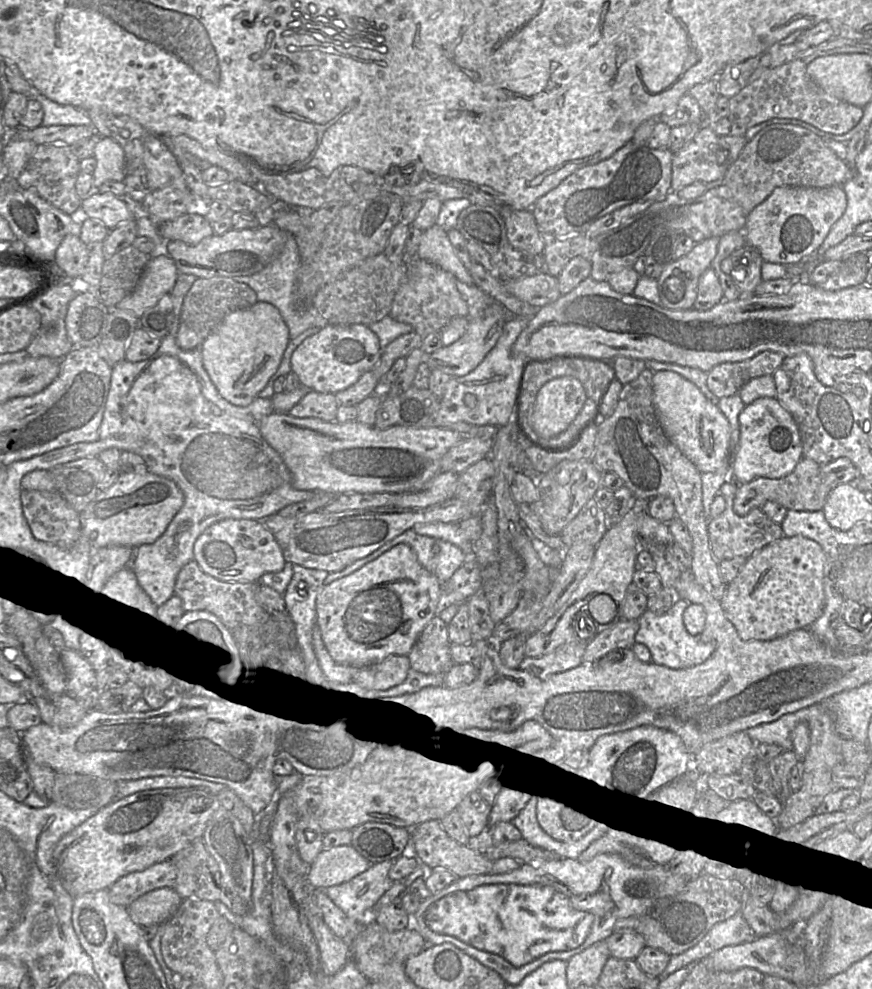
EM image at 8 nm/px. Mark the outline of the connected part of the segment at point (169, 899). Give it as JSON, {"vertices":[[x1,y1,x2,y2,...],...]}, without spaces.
{"vertices":[[173,888,150,891,126,907,131,920,139,926,161,925,178,909,182,898]]}

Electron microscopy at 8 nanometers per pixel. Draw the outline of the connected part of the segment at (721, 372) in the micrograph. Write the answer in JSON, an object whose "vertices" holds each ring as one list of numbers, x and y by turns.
{"vertices":[[764,351,752,358,724,363,708,372,708,388,718,398,738,394,750,380,775,373,786,357,775,351]]}

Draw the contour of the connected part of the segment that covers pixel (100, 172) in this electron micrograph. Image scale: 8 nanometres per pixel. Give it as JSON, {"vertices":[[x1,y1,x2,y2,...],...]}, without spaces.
{"vertices":[[99,137,93,157,96,167,92,173,93,184,90,194,98,192,106,181,123,182,126,176,126,158,121,145,111,137]]}

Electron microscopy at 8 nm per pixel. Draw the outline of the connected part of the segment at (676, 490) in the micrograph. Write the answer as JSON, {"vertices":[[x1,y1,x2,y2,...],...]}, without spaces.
{"vertices":[[647,369,634,381,625,384,620,401,614,413,606,418,598,419,596,453,593,462,604,473,615,472,621,476,625,486,631,490,636,499,651,500,658,496,670,497,675,505,676,515,687,527,693,541,691,572,698,584,718,600,722,600,727,589,723,581,719,563,712,555,708,519,704,513,702,501,702,473,692,461,681,451,669,433,658,405,653,388,654,371]]}

